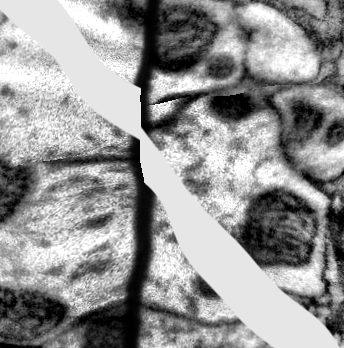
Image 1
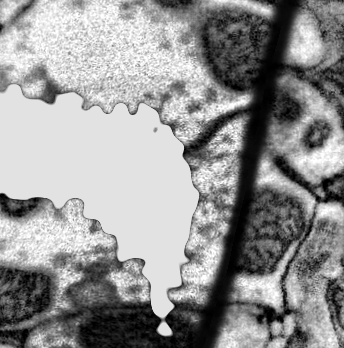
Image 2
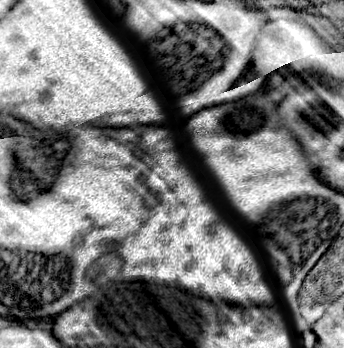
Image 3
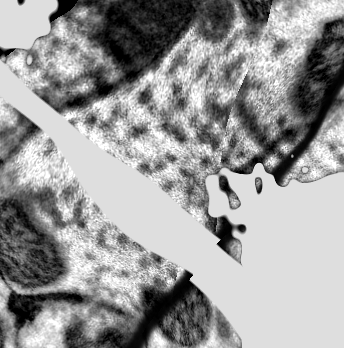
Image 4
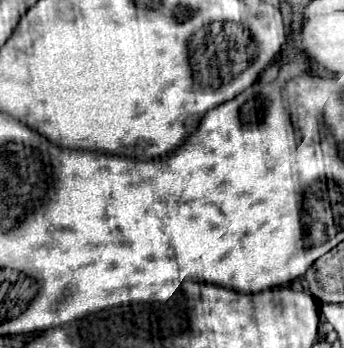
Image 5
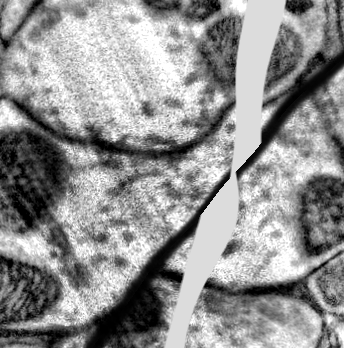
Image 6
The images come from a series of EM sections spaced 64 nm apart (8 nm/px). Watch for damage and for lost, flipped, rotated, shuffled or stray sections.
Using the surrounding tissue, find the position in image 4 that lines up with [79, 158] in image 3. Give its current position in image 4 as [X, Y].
[298, 90]

